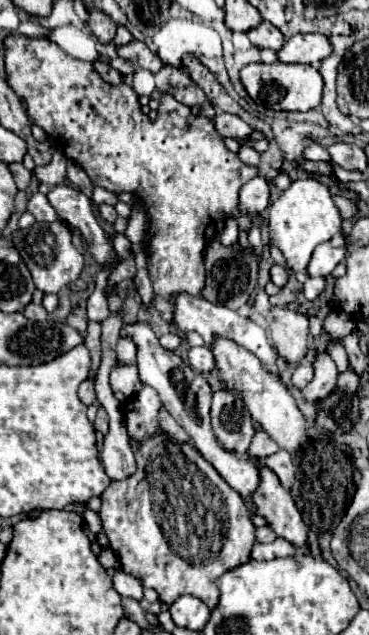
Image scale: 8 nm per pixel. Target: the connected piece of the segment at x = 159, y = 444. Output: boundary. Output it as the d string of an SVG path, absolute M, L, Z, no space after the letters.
M154 434L144 440L136 452L136 462L136 474L126 480L112 482L100 496L102 510L98 514L110 540L110 548L120 560L120 568L138 578L144 588L154 588L162 602L172 604L178 596L190 594L214 608L218 604L216 578L250 560L254 524L250 522L246 502L226 484L226 480L222 480L222 476L200 456L200 452L188 448L186 444L178 444L168 434Z

